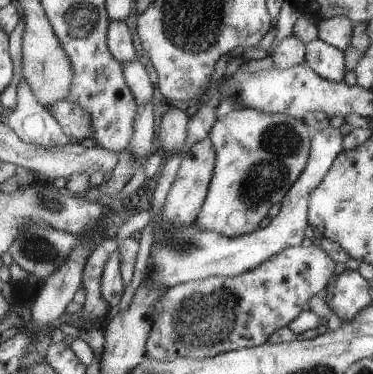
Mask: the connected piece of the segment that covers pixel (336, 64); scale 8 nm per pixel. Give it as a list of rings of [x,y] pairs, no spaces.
[[[319,39],[310,40],[304,47],[304,61],[321,78],[331,82],[343,81],[347,67],[344,66],[342,51]]]

